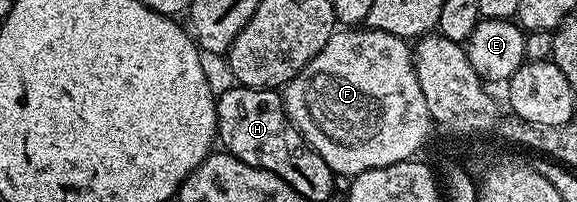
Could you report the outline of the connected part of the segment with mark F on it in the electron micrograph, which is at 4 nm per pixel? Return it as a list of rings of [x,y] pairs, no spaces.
[[[338,29],[334,31],[333,36],[327,41],[327,45],[323,45],[323,49],[319,49],[319,53],[315,53],[315,57],[311,57],[309,64],[290,83],[285,84],[283,106],[290,123],[299,129],[299,133],[313,146],[315,153],[319,153],[319,157],[323,157],[323,161],[327,161],[327,165],[337,177],[341,177],[341,175],[352,177],[371,169],[412,160],[416,156],[413,154],[424,145],[425,138],[429,135],[429,127],[431,128],[427,101],[423,97],[423,89],[419,89],[419,77],[413,68],[413,52],[410,44],[404,39],[382,31],[368,29]]]

